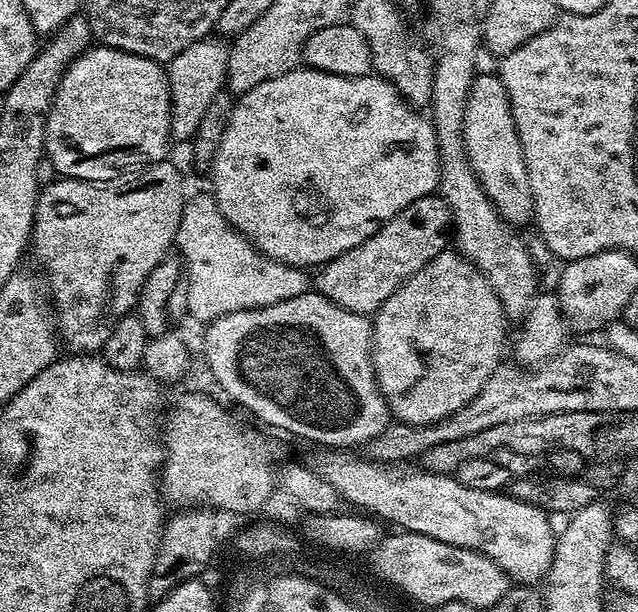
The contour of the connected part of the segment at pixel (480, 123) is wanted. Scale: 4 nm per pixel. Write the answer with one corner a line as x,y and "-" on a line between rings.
477,73
472,79
464,116
464,142
470,167
474,167
482,187
502,219
513,227
521,227
527,221
529,224
534,217
530,179
526,175
526,163
518,131
514,127
510,99
506,95
506,87
502,87
502,79
496,73

